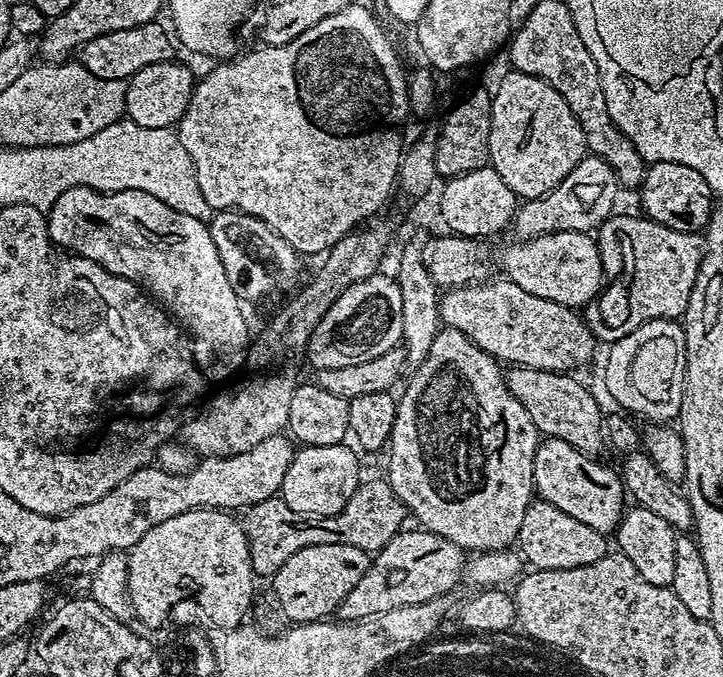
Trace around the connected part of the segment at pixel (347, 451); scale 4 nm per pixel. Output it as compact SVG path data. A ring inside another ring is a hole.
M347 443L297 447L292 454L290 470L286 470L286 478L282 478L279 499L284 500L290 510L307 516L333 516L341 512L362 483L357 449L348 447Z

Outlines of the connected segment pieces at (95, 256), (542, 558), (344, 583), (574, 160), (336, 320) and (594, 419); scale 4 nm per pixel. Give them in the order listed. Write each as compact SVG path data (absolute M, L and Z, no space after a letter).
M86 186L63 192L58 202L47 209L46 219L48 236L57 248L98 262L98 266L110 270L110 274L133 280L137 289L163 305L179 321L183 331L194 337L192 357L205 381L228 380L246 364L250 356L250 336L248 340L245 305L238 294L234 294L230 278L226 278L218 246L214 246L214 238L205 221L190 218L190 214L178 214L178 210L170 210L166 202L154 198L154 194L146 194L146 190L99 192Z
M536 498L522 517L518 551L529 565L532 563L533 569L574 570L574 566L590 566L590 562L607 556L610 540L605 533L586 526L586 522L570 518L570 514L558 510L558 506L550 506L550 502Z
M306 546L306 550L298 550L298 554L282 562L270 580L281 614L292 620L288 622L293 625L313 624L315 620L331 617L346 594L362 582L369 563L369 553L358 550L358 546Z
M508 70L492 92L488 158L512 193L524 200L537 200L553 192L587 152L582 126L566 106L566 98L542 78Z
M377 274L350 286L314 326L314 334L308 339L307 363L312 363L313 369L354 366L397 347L402 336L401 293L391 275Z
M512 366L507 369L506 379L508 388L526 406L526 414L530 414L530 422L540 431L541 437L554 440L565 440L570 442L579 452L589 454L599 453L599 448L606 444L606 416L600 413L600 404L596 401L596 396L584 384L579 384L575 380L575 375L566 372L547 372L537 368L521 368Z

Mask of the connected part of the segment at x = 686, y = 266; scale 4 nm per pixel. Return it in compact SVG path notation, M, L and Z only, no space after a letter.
M637 214L637 216L613 215L607 221L606 228L616 232L616 244L620 247L620 273L617 274L613 284L611 281L600 295L583 309L582 319L592 335L597 341L611 342L626 338L626 334L638 330L638 326L651 320L679 321L690 302L690 296L700 273L700 263L704 257L703 235L699 232L670 230L665 224L649 220L643 214Z

